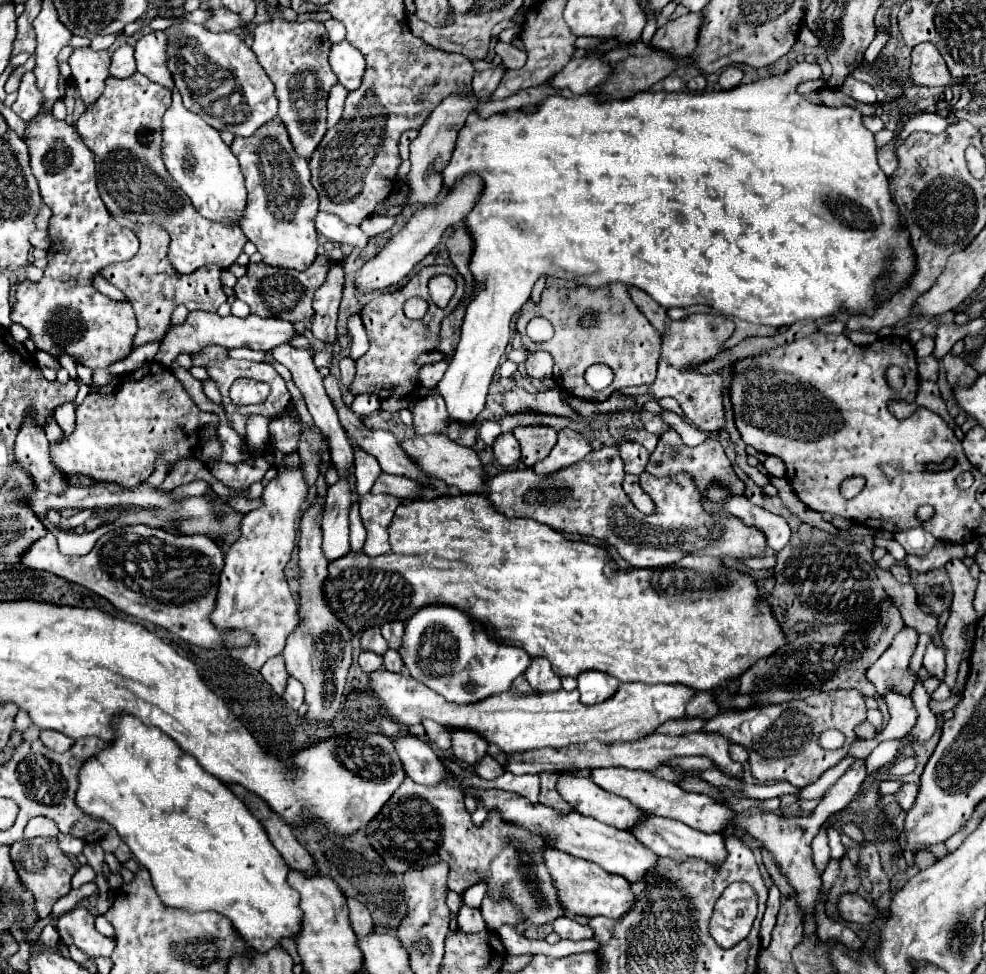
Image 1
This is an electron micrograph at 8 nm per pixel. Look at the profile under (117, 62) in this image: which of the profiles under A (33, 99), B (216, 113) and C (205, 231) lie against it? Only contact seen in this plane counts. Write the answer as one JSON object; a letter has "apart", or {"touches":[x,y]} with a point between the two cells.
{"A":"apart","B":"apart","C":{"touches":[122,77]}}

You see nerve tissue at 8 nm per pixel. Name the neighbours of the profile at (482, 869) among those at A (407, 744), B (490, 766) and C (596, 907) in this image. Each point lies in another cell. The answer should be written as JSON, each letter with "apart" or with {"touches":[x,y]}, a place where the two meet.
{"A":{"touches":[422,783]},"B":"apart","C":{"touches":[552,880]}}

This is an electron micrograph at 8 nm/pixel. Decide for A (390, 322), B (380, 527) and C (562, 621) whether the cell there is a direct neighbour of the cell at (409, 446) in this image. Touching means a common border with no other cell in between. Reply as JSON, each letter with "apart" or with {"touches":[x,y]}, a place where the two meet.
{"A":"apart","B":"apart","C":{"touches":[471,492]}}

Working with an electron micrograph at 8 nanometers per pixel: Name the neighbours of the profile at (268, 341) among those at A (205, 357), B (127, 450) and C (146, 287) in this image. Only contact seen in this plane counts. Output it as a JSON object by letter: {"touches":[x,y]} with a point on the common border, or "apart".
{"A":{"touches":[210,345]},"B":{"touches":[160,364]},"C":{"touches":[203,310]}}

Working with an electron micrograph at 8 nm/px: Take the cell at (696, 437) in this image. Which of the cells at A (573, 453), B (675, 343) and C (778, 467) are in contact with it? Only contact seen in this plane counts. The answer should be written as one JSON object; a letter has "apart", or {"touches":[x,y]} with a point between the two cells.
{"A":"apart","B":{"touches":[696,427]},"C":"apart"}

